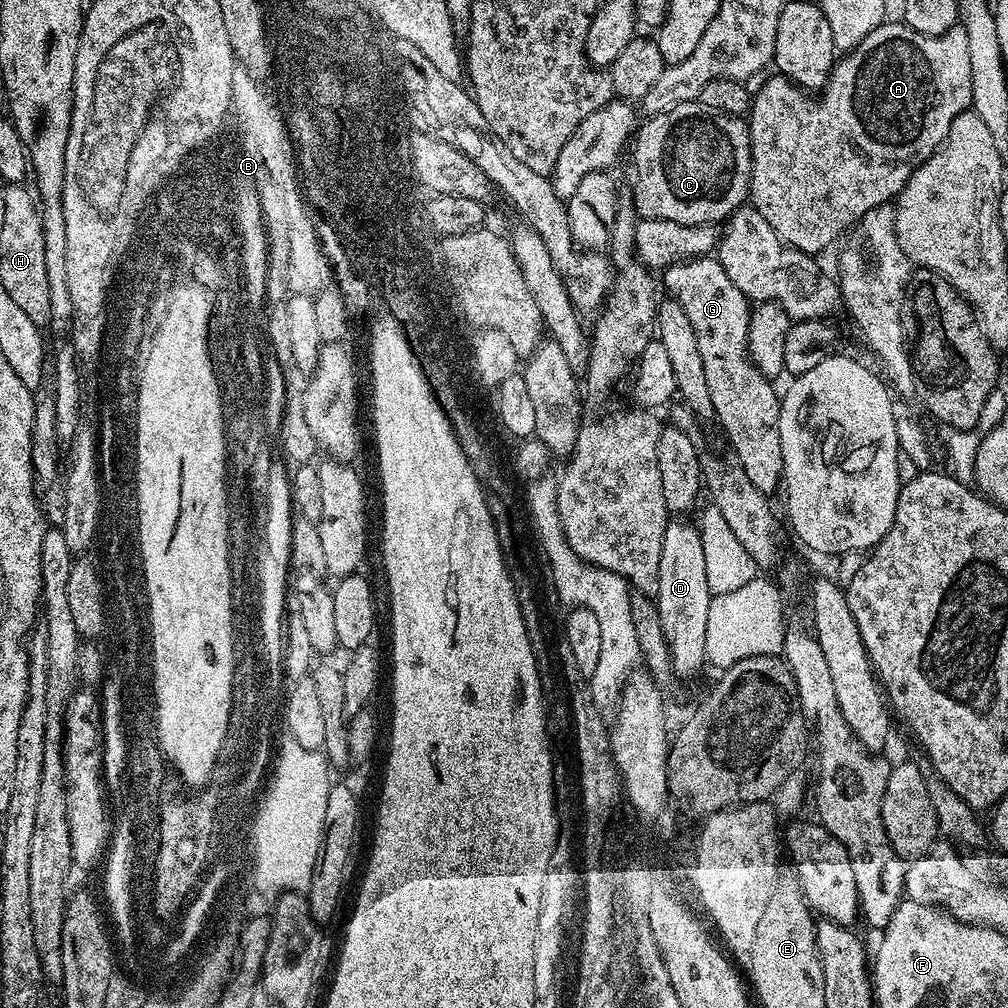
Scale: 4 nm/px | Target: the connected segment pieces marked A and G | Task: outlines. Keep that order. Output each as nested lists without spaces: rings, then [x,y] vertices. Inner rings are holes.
[[[885,22],[878,25],[874,30],[870,30],[870,34],[866,34],[866,38],[862,38],[860,45],[851,54],[841,55],[835,61],[832,73],[828,75],[827,84],[819,93],[820,101],[811,100],[808,97],[811,95],[805,89],[798,87],[797,84],[793,84],[792,81],[779,74],[772,74],[772,77],[761,86],[760,96],[758,94],[752,96],[750,109],[750,117],[752,116],[752,120],[750,119],[750,131],[752,134],[752,155],[754,157],[752,177],[748,183],[751,207],[756,208],[758,214],[762,214],[762,218],[766,218],[766,222],[770,222],[770,226],[774,226],[774,234],[785,244],[797,248],[800,252],[817,254],[816,252],[822,251],[823,248],[830,247],[848,227],[849,231],[867,212],[883,204],[895,201],[896,197],[900,195],[900,191],[906,186],[906,182],[914,174],[917,166],[922,162],[926,162],[936,153],[937,146],[946,138],[954,118],[958,118],[958,114],[971,109],[970,45],[962,39],[962,32],[959,27],[951,28],[941,36],[918,38],[915,30],[909,24]],[[920,68],[922,71],[928,72],[928,80],[924,80]],[[832,96],[844,96],[844,152],[842,149],[836,148],[836,124],[838,120],[836,117],[830,116],[830,109],[833,108],[836,102]]]
[[[715,255],[700,256],[696,260],[684,260],[663,269],[667,295],[677,300],[694,326],[694,339],[702,354],[702,367],[706,369],[706,383],[710,386],[710,402],[714,402],[714,420],[720,423],[726,439],[732,443],[731,455],[740,461],[746,478],[754,482],[759,492],[772,494],[779,489],[784,475],[782,462],[782,438],[780,437],[780,402],[778,392],[772,389],[773,381],[756,369],[752,357],[748,355],[748,327],[750,326],[750,301],[747,296],[730,282],[730,274],[722,267]]]

